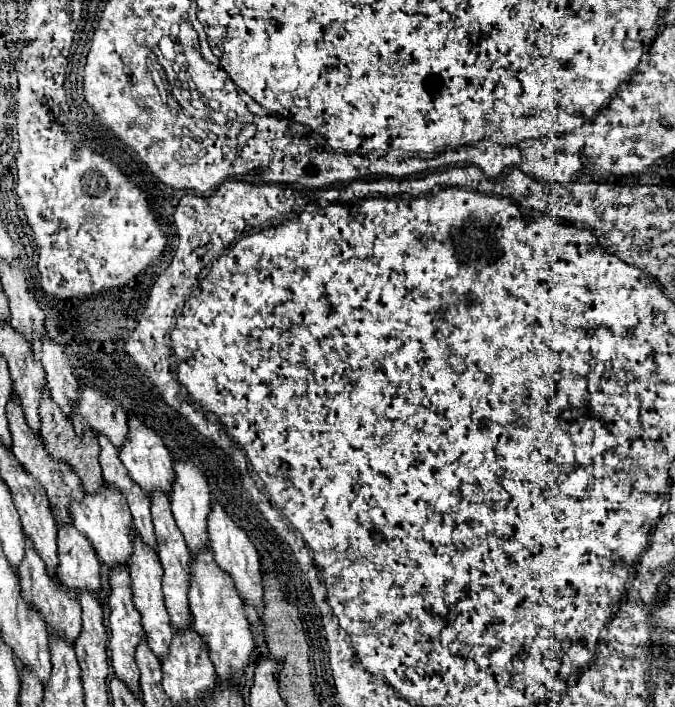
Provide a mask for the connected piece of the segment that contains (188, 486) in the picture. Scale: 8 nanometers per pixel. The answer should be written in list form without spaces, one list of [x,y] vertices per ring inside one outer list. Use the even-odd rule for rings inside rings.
[[[175,460],[173,470],[175,470],[175,476],[173,476],[171,494],[169,494],[171,510],[173,510],[173,516],[177,520],[179,530],[185,536],[189,550],[199,552],[199,550],[209,546],[207,514],[211,512],[211,490],[209,490],[209,484],[207,484],[207,476],[197,466],[193,466],[191,462],[185,462],[185,460]]]

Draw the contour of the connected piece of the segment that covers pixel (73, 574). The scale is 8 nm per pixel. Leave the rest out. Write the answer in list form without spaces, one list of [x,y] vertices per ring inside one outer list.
[[[67,522],[59,524],[57,546],[57,578],[77,592],[83,588],[99,592],[99,560],[91,548],[91,542],[83,534],[75,532],[73,524]]]

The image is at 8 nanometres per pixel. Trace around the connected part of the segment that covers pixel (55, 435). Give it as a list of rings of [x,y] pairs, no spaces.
[[[43,388],[43,400],[39,404],[39,416],[41,416],[41,438],[45,442],[47,452],[51,456],[55,456],[57,460],[69,462],[73,466],[73,470],[79,474],[79,478],[83,482],[83,488],[87,492],[97,492],[99,486],[103,484],[101,466],[97,462],[97,456],[99,456],[97,436],[93,432],[83,432],[83,436],[77,436],[71,420],[67,416],[63,416],[61,408],[57,408],[57,404],[51,400],[51,394],[47,392],[47,388]]]

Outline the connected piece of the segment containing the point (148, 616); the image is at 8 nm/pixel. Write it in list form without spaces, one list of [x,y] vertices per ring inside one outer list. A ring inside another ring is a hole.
[[[131,530],[131,540],[135,540],[135,552],[131,552],[131,590],[133,590],[133,600],[135,600],[135,608],[141,614],[141,624],[149,636],[149,648],[155,652],[155,656],[165,656],[173,638],[173,628],[171,628],[171,620],[167,616],[167,610],[163,608],[163,592],[161,592],[161,578],[163,578],[163,568],[159,562],[157,552],[151,552],[151,548],[147,548],[141,540],[139,534]]]

